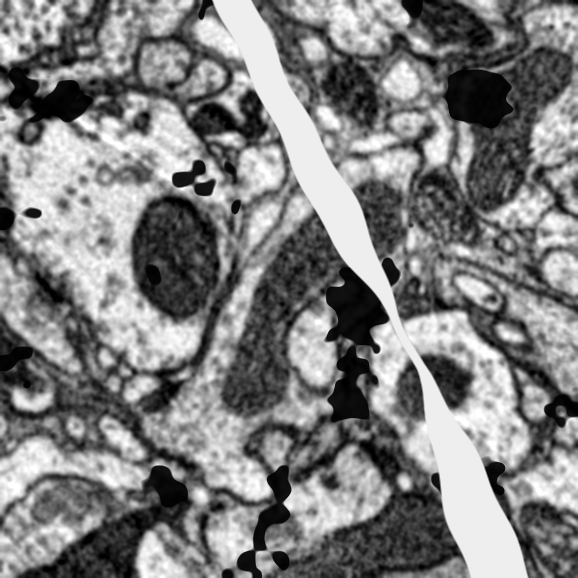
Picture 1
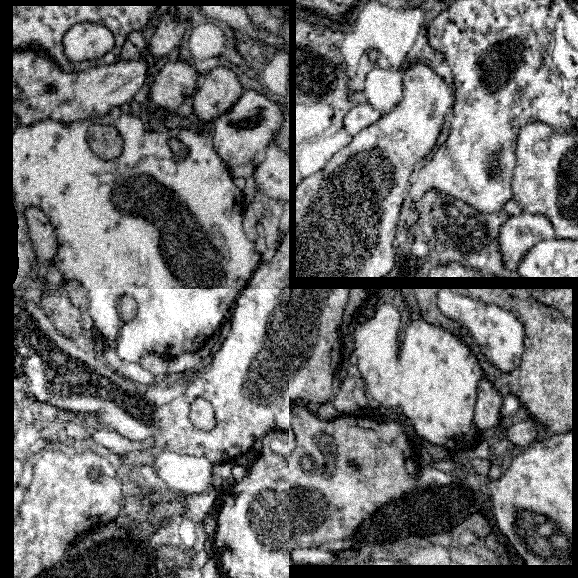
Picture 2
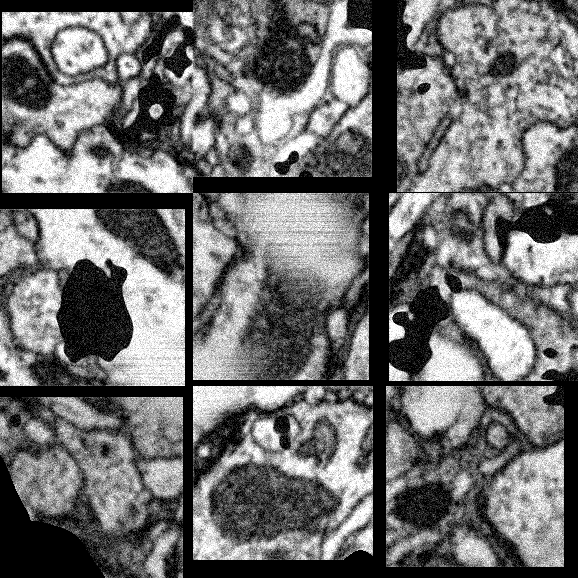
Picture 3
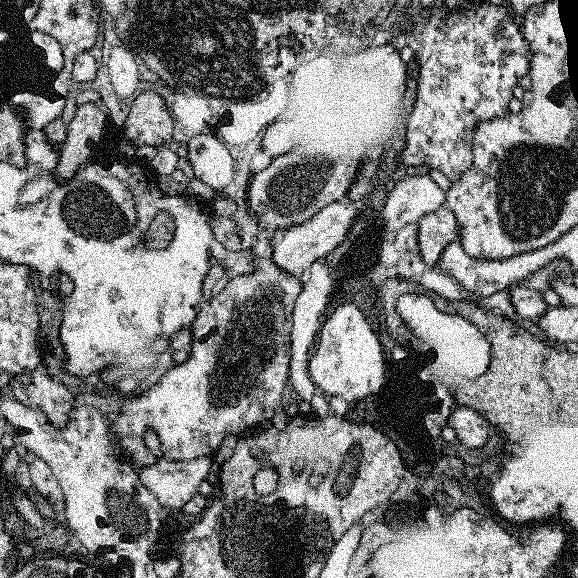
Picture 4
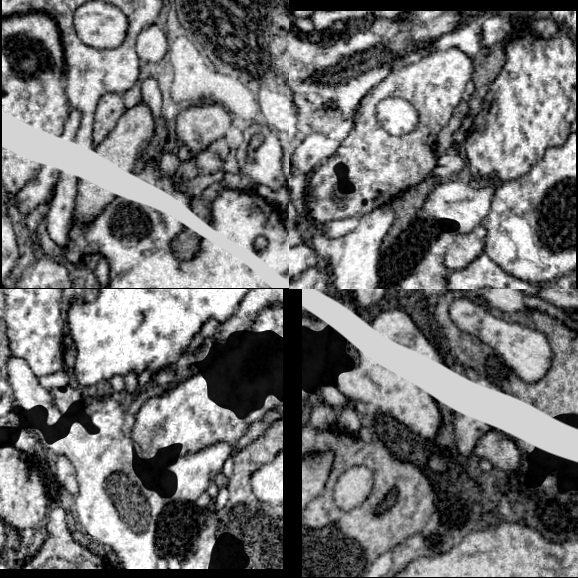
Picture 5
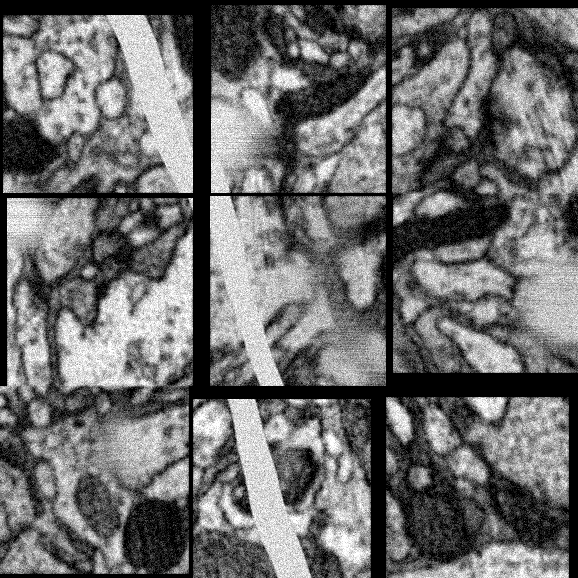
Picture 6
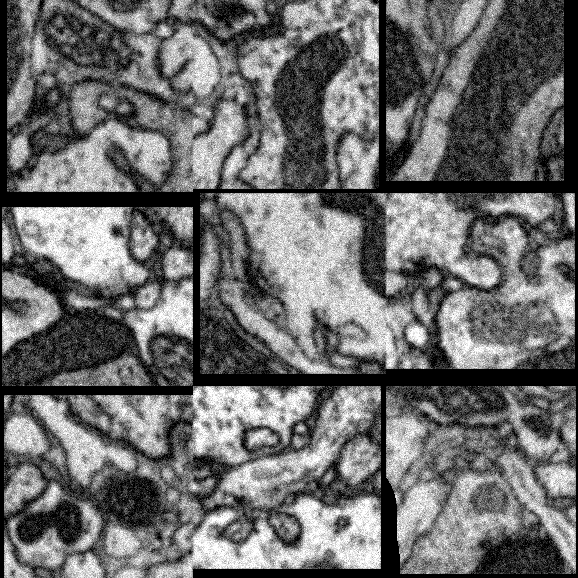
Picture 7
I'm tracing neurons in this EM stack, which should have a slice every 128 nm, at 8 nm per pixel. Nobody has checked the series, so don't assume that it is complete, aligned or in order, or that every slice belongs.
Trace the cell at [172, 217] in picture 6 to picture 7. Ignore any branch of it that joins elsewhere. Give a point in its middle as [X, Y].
[49, 530]

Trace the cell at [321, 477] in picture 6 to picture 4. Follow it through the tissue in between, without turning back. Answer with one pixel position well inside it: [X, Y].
[266, 481]

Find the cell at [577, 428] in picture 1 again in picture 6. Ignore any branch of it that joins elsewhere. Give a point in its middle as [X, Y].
[468, 463]

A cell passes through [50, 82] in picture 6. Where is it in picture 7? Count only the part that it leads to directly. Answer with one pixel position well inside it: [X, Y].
[255, 438]

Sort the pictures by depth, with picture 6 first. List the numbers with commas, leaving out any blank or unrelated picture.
6, 5, 4, 3, 2, 7, 1

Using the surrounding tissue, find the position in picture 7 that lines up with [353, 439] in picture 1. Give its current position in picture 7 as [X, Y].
[9, 267]

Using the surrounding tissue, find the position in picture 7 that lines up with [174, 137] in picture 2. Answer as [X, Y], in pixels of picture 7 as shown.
[353, 523]

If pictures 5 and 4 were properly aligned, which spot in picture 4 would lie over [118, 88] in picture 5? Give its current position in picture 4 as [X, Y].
[57, 114]

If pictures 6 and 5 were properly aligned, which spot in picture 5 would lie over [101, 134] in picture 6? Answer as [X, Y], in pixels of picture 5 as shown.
[140, 82]

